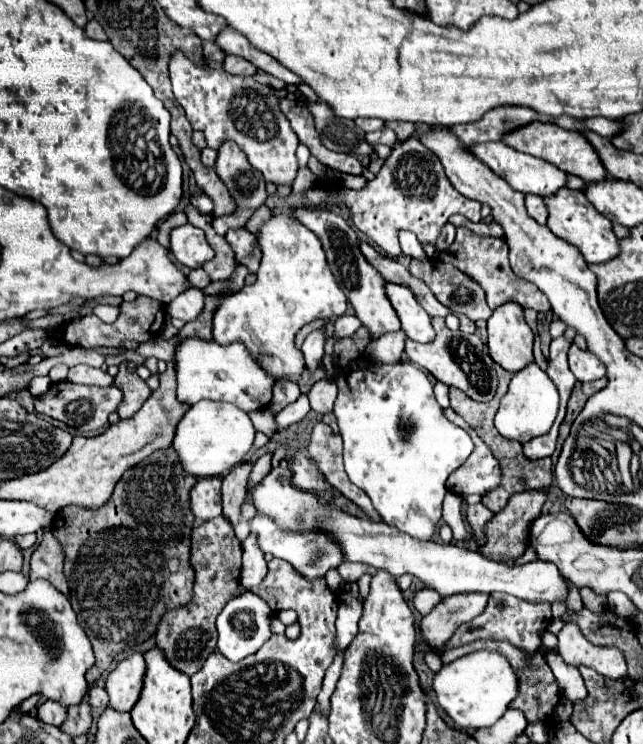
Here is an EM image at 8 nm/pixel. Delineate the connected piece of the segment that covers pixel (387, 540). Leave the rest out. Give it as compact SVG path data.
M286 467L272 469L270 475L264 477L264 483L260 483L260 487L252 489L252 497L254 497L254 505L256 505L258 513L274 517L276 523L280 523L284 527L292 527L292 529L294 527L308 529L314 525L322 527L328 535L332 535L340 543L344 557L348 561L368 563L376 569L388 571L392 577L410 573L410 575L418 577L424 585L438 591L442 597L450 597L450 595L458 595L458 593L502 591L502 593L508 593L518 599L532 601L532 603L542 603L542 601L554 603L556 599L562 599L568 595L568 583L560 575L558 567L552 565L552 561L534 559L524 565L516 563L516 565L508 567L504 563L486 559L478 551L470 551L470 549L464 549L458 545L440 545L440 543L432 543L432 541L414 539L406 533L396 531L394 527L388 527L386 523L376 523L376 521L354 517L354 515L334 507L328 501L322 503L320 499L316 499L316 495L308 495L306 491L296 491L292 487L292 473Z

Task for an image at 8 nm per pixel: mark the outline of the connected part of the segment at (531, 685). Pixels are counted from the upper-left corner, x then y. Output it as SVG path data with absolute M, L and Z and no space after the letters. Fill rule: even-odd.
M476 639L468 645L462 645L458 649L448 649L448 651L442 651L440 659L444 665L448 665L450 661L466 655L466 653L472 653L476 649L488 649L488 651L500 651L504 657L508 657L508 661L512 663L512 667L516 667L516 673L520 675L520 695L512 701L512 709L520 709L526 719L532 723L532 721L552 721L552 709L554 709L554 703L560 701L560 689L558 689L558 683L552 675L552 669L548 667L548 663L544 663L544 657L538 653L534 653L532 657L526 657L520 649L516 649L514 645L510 643L504 643L504 641L490 641L490 639Z

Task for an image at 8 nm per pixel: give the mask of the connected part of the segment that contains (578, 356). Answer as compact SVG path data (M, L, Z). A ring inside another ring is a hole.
M578 345L570 347L568 361L570 361L570 369L572 369L574 377L580 383L596 381L596 379L602 379L606 375L604 363L596 355L592 355L590 351L582 351Z

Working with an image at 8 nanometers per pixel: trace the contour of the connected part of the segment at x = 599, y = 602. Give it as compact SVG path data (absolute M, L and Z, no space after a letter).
M582 587L580 595L582 595L582 601L584 601L584 607L588 607L592 611L600 611L602 607L606 607L606 595L596 595L588 587L586 589Z

